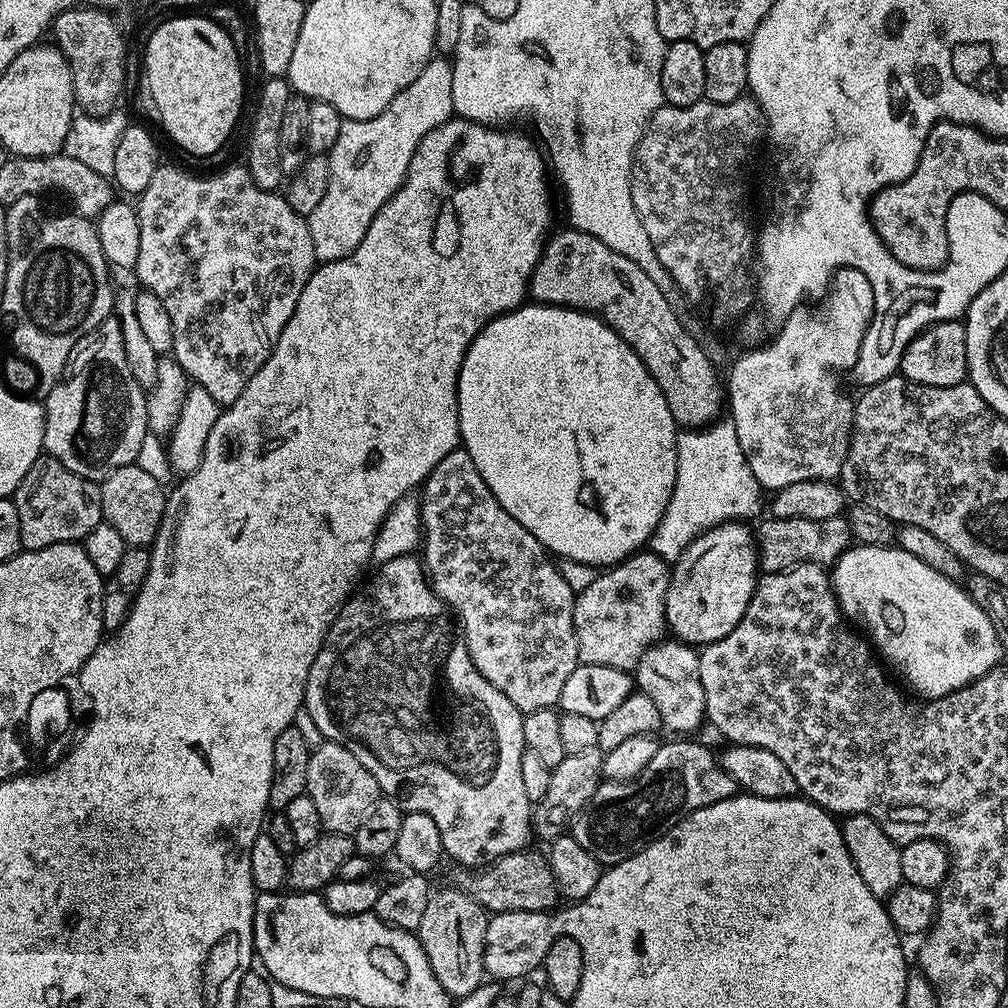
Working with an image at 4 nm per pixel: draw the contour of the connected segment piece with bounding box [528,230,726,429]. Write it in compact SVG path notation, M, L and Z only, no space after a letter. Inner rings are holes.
M567 230L557 231L545 243L544 252L538 258L538 262L532 271L532 277L528 279L528 296L538 304L559 304L562 308L578 308L582 312L590 312L606 321L612 329L632 347L634 354L642 358L646 370L658 382L662 394L666 398L666 406L670 406L670 414L675 418L677 425L689 428L703 428L712 423L721 415L720 407L726 404L726 388L722 383L722 376L718 373L717 365L713 364L711 358L704 352L704 344L695 340L682 326L678 314L666 302L662 290L638 262L630 262L618 250L610 250L606 242L598 242L585 232Z

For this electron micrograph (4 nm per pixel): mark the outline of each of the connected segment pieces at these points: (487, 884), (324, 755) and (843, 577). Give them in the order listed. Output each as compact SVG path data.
M542 851L511 852L499 856L493 863L485 864L479 871L467 873L463 891L473 896L489 913L509 912L510 910L526 910L533 914L544 914L547 908L555 909L556 900L561 899L560 888L556 885L556 876L548 864L548 857Z
M325 742L315 745L312 750L310 771L306 773L306 795L314 798L314 806L322 817L325 833L356 833L358 826L366 822L373 806L382 796L380 784L374 778L374 774L359 758L353 758L351 750L353 751L344 742Z
M849 546L831 565L830 579L840 611L864 623L875 651L900 671L917 697L942 698L987 676L1001 663L994 626L967 591L953 577L943 576L898 546Z

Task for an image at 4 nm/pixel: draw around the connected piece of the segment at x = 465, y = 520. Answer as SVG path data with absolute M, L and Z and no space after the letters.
M464 447L446 454L424 481L420 527L424 571L432 589L454 613L476 669L492 686L498 686L520 712L556 708L566 678L580 663L572 613L574 594L544 544L494 498Z

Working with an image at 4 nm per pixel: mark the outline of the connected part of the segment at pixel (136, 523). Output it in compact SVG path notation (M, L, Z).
M135 462L121 463L120 468L104 477L100 484L103 519L110 526L114 526L118 534L122 534L125 545L134 548L148 548L156 541L165 499L165 485L155 481L153 475L146 474Z

